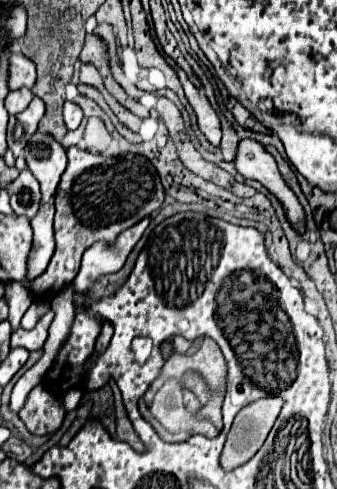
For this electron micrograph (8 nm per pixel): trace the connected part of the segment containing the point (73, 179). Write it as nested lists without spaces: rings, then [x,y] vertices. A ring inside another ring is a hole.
[[[69,147],[67,159],[69,163],[61,177],[55,201],[57,249],[47,271],[31,283],[35,295],[47,295],[53,293],[53,289],[61,291],[77,275],[81,255],[87,247],[95,241],[113,243],[121,231],[157,211],[165,199],[155,167],[141,155],[127,153],[123,157],[105,157],[81,151],[79,147]]]

